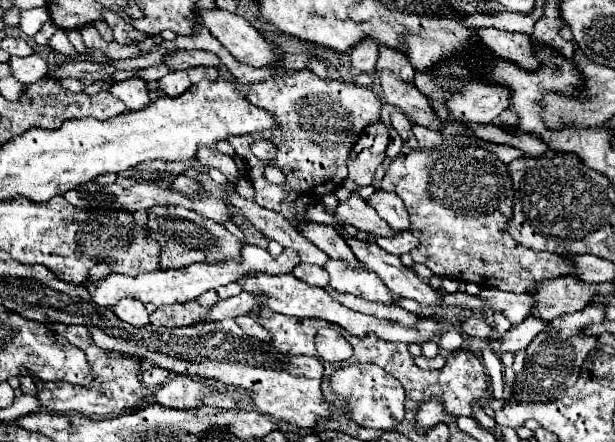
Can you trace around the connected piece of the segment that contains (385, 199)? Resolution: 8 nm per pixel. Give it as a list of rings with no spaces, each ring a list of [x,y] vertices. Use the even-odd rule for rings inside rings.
[[[376,191],[368,205],[376,209],[376,213],[392,227],[392,229],[410,229],[410,215],[406,213],[404,201],[388,191]]]

